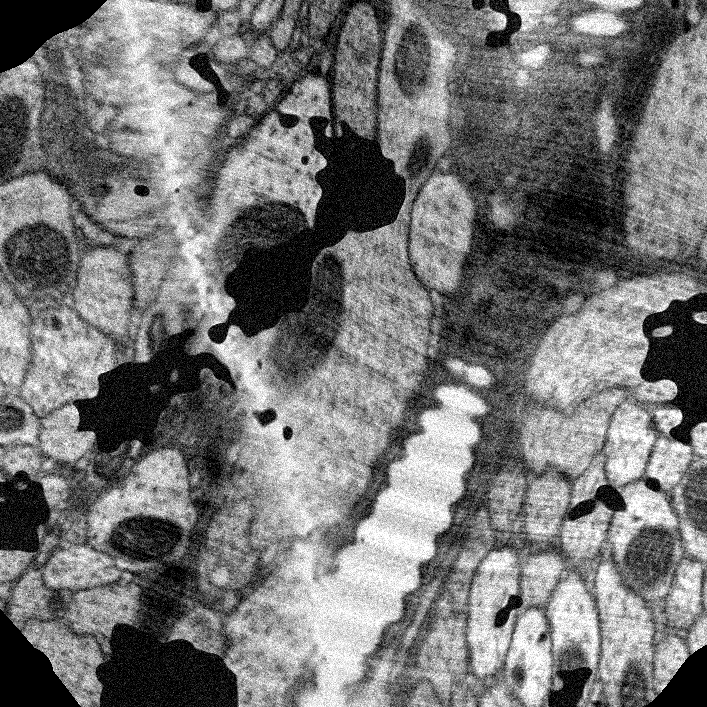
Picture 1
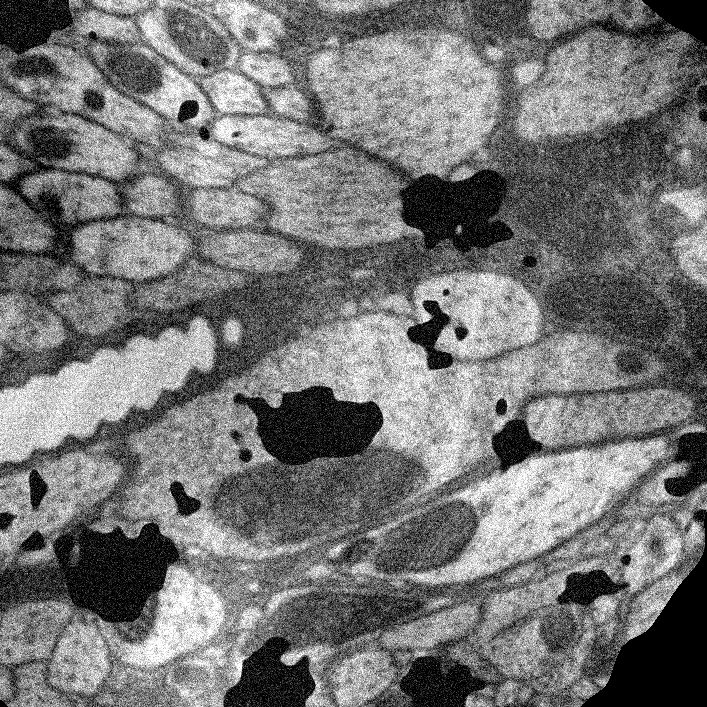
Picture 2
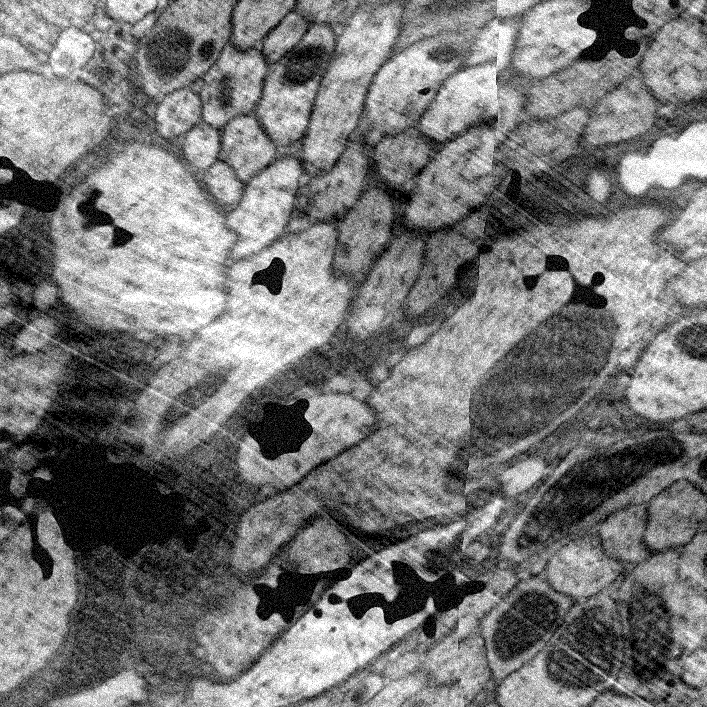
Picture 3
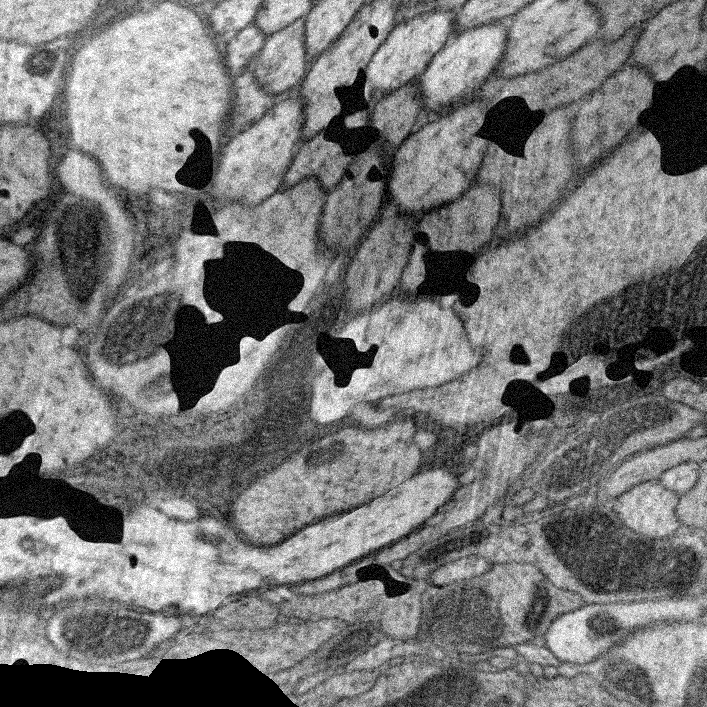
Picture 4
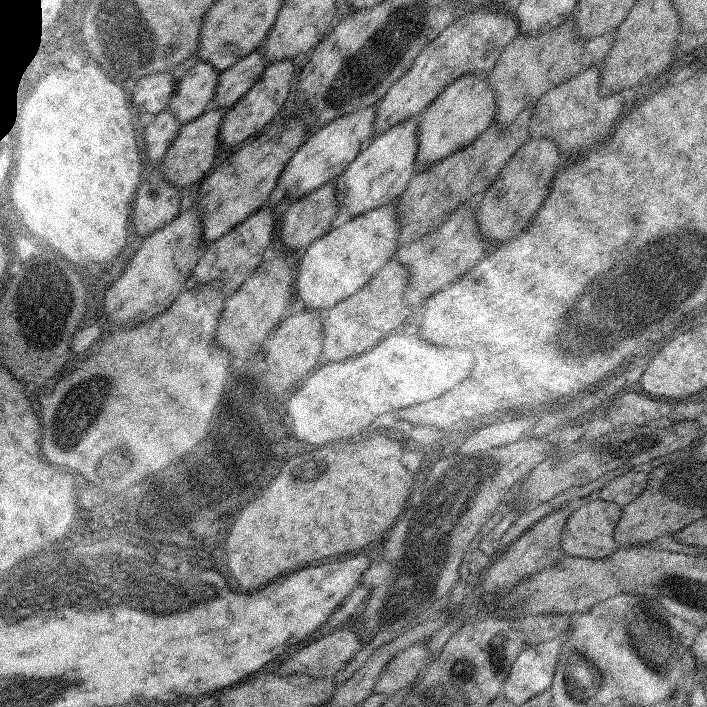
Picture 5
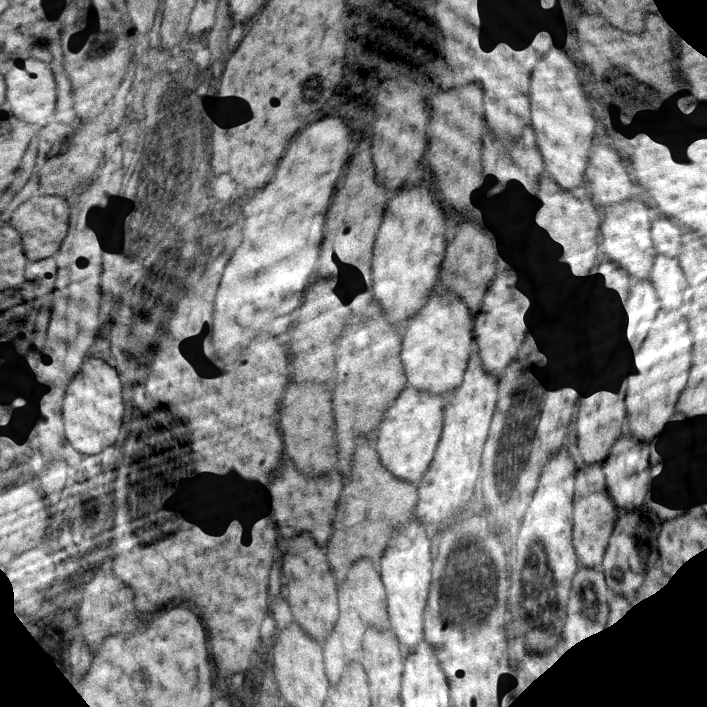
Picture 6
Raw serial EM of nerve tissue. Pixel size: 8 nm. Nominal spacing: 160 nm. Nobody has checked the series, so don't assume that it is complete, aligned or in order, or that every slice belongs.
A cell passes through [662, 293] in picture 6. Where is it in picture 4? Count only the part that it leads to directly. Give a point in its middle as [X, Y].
[287, 0]

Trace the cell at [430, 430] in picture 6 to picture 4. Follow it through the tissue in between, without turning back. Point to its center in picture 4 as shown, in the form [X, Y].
[559, 23]

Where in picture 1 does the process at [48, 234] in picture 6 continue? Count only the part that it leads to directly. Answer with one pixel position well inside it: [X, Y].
[101, 297]

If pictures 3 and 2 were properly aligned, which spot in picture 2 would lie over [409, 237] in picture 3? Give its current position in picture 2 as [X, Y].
[248, 247]

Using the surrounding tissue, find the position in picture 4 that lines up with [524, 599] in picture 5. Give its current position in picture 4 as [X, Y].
[564, 554]

